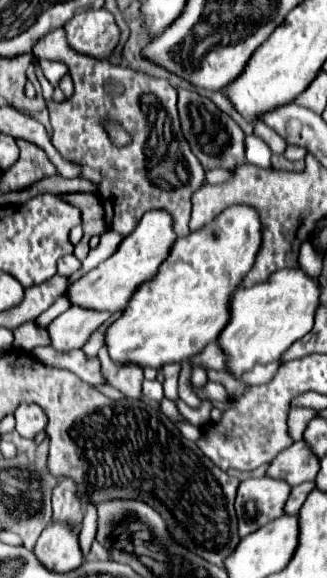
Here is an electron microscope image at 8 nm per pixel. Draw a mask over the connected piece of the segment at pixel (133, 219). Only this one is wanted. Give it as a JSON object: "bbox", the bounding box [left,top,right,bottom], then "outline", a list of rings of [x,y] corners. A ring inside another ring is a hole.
{"bbox":[33,28,205,236],"outline":[[[55,28],[43,38],[37,40],[33,46],[33,56],[43,60],[43,58],[55,58],[61,60],[69,66],[73,84],[75,84],[75,94],[71,100],[65,100],[61,104],[53,100],[45,100],[51,118],[51,128],[53,136],[51,142],[53,146],[61,152],[63,158],[77,162],[83,170],[83,178],[91,180],[97,186],[97,194],[103,202],[105,208],[105,224],[127,236],[135,230],[137,222],[141,216],[149,210],[155,208],[165,208],[173,214],[177,222],[177,236],[187,236],[189,234],[189,218],[191,218],[191,196],[193,192],[205,182],[205,170],[201,170],[199,160],[193,156],[193,152],[187,146],[187,140],[181,134],[179,126],[179,116],[177,116],[177,92],[167,80],[151,78],[143,72],[123,68],[109,64],[109,60],[93,60],[89,56],[81,56],[79,52],[71,50],[65,42],[65,30]],[[103,118],[115,118],[117,122],[123,124],[123,128],[131,134],[133,142],[127,148],[115,148],[111,146],[101,122]]]}

